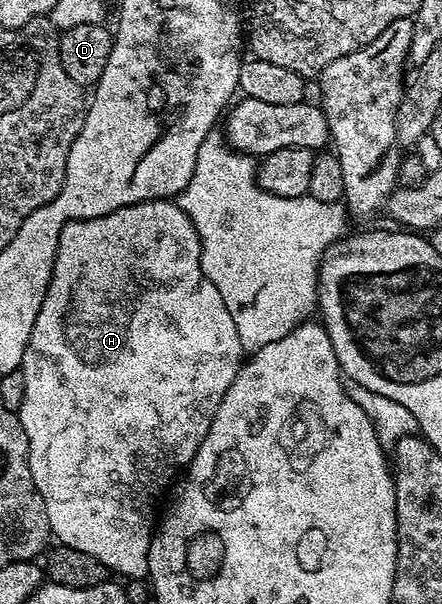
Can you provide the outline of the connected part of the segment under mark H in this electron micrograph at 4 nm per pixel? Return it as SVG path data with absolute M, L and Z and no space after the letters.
M178 201L138 202L117 208L100 218L67 222L57 244L49 288L45 292L41 312L37 312L23 357L21 369L25 376L25 400L17 412L29 440L31 479L43 493L52 535L62 545L77 548L77 552L86 552L88 556L93 556L93 560L101 560L108 571L115 573L116 570L127 578L135 578L131 580L146 579L147 553L157 529L155 505L163 489L170 484L171 477L190 466L193 456L197 456L197 448L201 448L201 440L205 440L205 432L209 432L209 424L213 424L213 416L244 361L245 351L241 336L237 336L237 324L233 324L233 316L229 316L229 308L225 308L221 292L217 292L217 288L213 288L210 280L203 275L199 263L199 234Z

